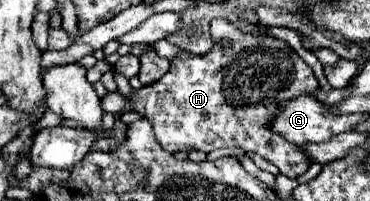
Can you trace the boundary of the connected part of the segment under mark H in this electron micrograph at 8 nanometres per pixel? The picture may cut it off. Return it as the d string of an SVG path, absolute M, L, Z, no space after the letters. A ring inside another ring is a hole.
M224 18L212 20L210 34L214 38L214 46L208 54L194 56L180 50L180 54L172 58L170 70L158 82L134 90L134 96L128 98L130 110L144 114L152 122L154 136L166 152L188 152L192 148L202 152L212 152L218 148L242 148L246 152L256 152L274 166L278 166L280 174L288 178L298 178L308 170L308 158L298 146L290 144L278 134L272 134L266 126L268 120L272 120L272 114L276 114L280 102L318 90L318 80L312 68L284 40L242 32L236 24Z

